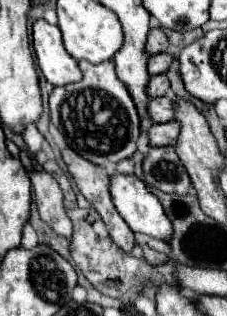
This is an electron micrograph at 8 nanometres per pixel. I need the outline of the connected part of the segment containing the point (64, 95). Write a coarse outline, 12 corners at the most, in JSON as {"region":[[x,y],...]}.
{"region":[[112,61],[48,97],[54,127],[108,167],[136,151],[136,105]]}

